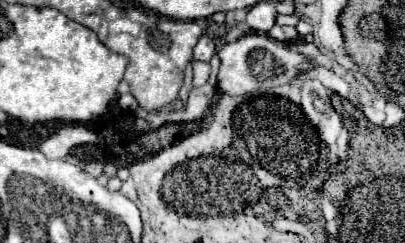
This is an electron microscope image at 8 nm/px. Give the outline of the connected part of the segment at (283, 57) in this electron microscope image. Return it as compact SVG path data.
M249 34L237 42L221 46L217 54L221 58L221 68L217 74L219 88L229 96L241 96L259 88L289 84L295 74L299 74L307 64L305 56L291 52L283 42L277 42L267 34Z

